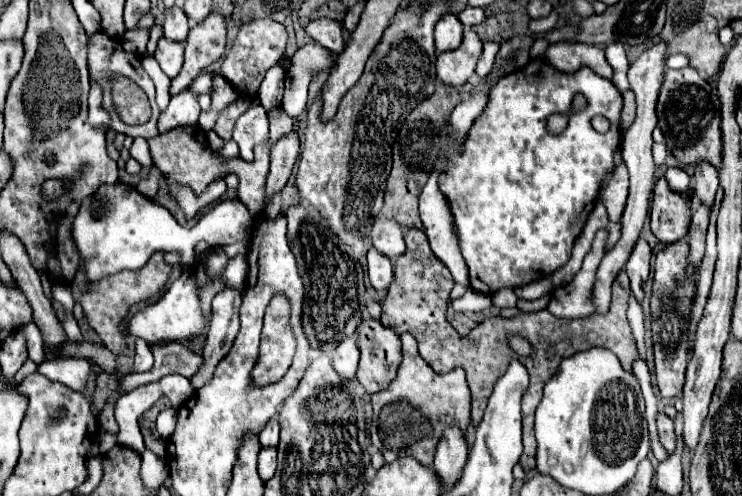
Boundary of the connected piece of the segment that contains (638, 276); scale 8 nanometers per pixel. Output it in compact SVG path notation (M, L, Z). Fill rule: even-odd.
M640 238L634 246L628 262L626 262L626 272L628 272L628 278L630 278L630 290L640 304L642 304L642 298L644 298L642 286L648 280L648 274L650 274L650 258L652 258L650 246L648 246L646 240Z

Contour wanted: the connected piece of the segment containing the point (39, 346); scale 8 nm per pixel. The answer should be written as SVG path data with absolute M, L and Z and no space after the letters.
M28 324L28 326L20 328L20 332L28 340L28 356L30 356L30 360L42 364L44 362L44 342L42 342L40 332L34 328L34 324Z

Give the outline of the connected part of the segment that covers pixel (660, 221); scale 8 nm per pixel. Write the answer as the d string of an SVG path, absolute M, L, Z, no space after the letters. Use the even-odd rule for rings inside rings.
M664 176L654 184L654 198L652 198L652 212L650 212L650 226L652 234L660 242L676 242L688 234L690 226L690 200L672 192Z

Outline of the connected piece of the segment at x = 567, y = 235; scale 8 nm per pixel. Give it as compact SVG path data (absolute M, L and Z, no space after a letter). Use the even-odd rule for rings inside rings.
M530 58L528 66L502 76L494 84L484 112L464 138L462 150L458 146L458 150L450 152L452 128L442 128L438 160L446 158L446 162L440 170L438 186L448 200L452 228L456 230L460 252L470 272L470 288L474 292L492 296L504 288L516 290L536 282L538 278L550 276L556 272L556 268L562 268L568 262L572 246L584 230L592 208L596 206L602 180L614 168L614 152L622 142L620 112L620 90L610 80L600 78L588 66L572 74L564 74L552 68L546 58ZM576 94L586 96L586 108L572 110L572 98ZM552 114L568 116L568 126L562 130L562 134L548 132L546 124ZM596 114L602 114L610 120L610 130L606 134L598 134L592 128L590 120Z

